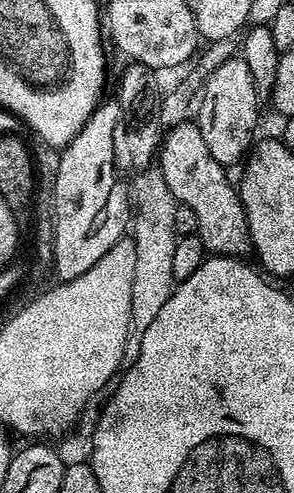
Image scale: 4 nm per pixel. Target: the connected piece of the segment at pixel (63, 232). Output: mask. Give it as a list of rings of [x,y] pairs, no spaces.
[[[106,98],[99,103],[84,126],[60,152],[54,187],[53,275],[59,281],[80,278],[84,270],[92,270],[118,240],[127,235],[131,223],[132,200],[128,188],[118,181],[120,171],[113,160],[113,134],[122,116],[117,99]]]

